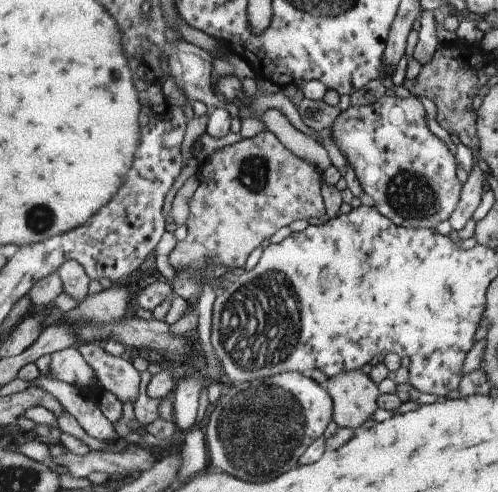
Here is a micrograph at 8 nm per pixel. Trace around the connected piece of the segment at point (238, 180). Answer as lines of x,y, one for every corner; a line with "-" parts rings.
265,131
253,139
245,139
231,147
215,151
197,171
199,189
191,201
191,219
187,221
189,237
179,241
173,253
169,255
171,267
177,271
177,279
173,281
175,297
183,297
187,303
199,303
203,293
203,285
211,283
213,275
195,275
195,269
205,269
205,263
211,259
215,273
231,271
231,269
245,269
249,255
263,245
263,241
271,239
279,229
291,225
293,221
307,221
307,219
323,219
325,199
321,195
321,177
319,171
307,163
305,159
291,153
275,133

